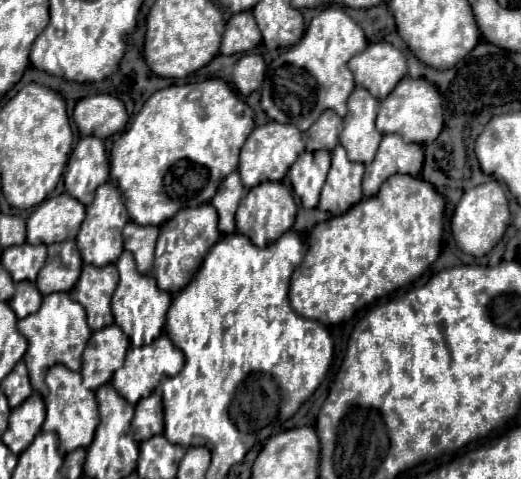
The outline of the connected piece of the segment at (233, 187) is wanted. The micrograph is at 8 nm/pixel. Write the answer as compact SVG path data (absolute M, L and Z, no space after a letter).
M233 172L221 182L215 198L211 200L211 204L219 212L219 230L223 234L235 232L235 212L243 194L245 194L245 186L241 182L241 176Z

